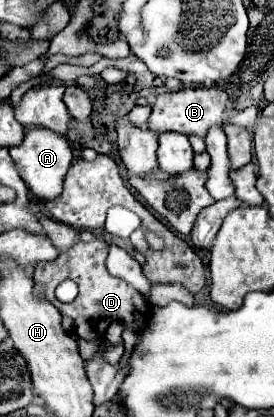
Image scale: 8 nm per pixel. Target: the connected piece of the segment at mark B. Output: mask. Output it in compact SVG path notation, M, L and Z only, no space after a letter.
M183 89L175 93L161 93L157 95L153 103L153 111L147 121L147 129L153 133L165 133L165 131L177 131L183 135L197 135L205 137L211 127L223 125L223 113L227 103L227 93L223 89Z

